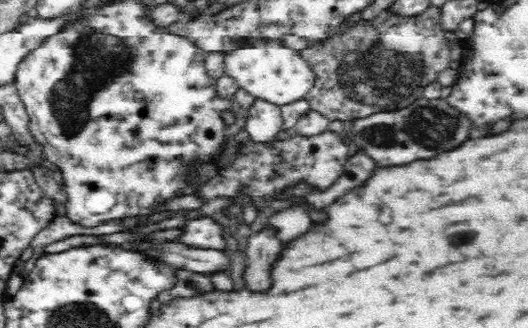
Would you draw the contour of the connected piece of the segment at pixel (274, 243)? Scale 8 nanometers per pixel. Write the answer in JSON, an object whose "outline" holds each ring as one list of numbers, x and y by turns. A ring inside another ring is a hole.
{"outline":[[268,224,247,238,249,264,245,270,245,280,249,280,253,288,265,288,265,284,269,284,269,264,277,252,281,252,281,240,273,225]]}

